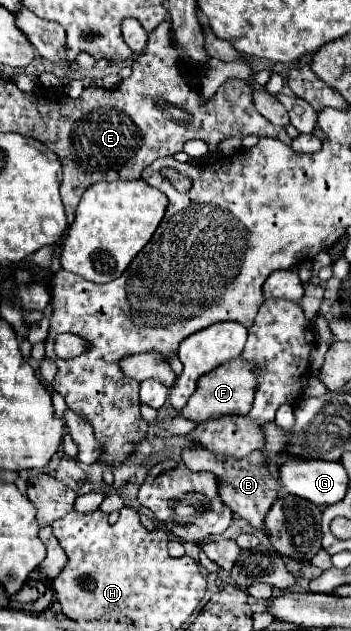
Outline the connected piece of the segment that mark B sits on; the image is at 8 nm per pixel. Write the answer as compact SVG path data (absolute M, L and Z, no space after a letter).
M193 444L191 448L181 450L181 460L191 472L203 472L203 470L211 472L217 478L219 498L223 500L223 504L227 504L237 516L245 518L253 528L263 530L263 518L277 498L279 482L275 478L275 472L269 472L269 468L265 466L261 452L255 450L247 458L231 458L231 456L223 456L223 454L213 454L209 450L205 450L203 446Z

